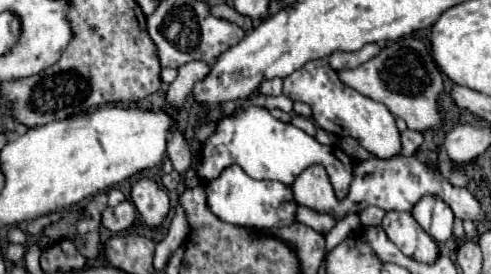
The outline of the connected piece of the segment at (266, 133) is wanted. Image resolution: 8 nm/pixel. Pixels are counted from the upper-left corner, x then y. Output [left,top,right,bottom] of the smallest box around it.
[197,107,353,199]

